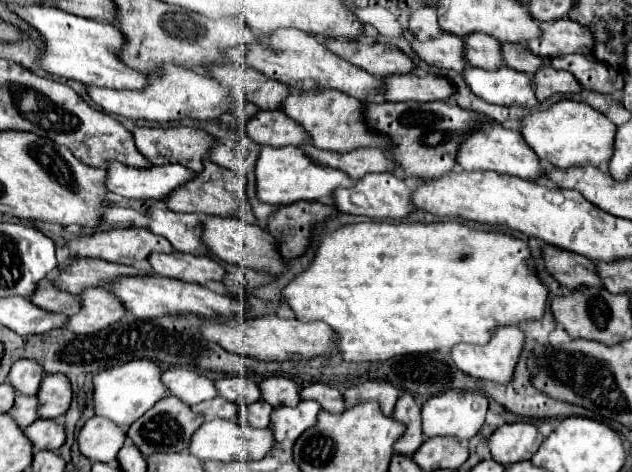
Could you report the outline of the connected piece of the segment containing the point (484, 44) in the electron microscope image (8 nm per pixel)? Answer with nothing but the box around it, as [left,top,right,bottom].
[463,32,503,70]

